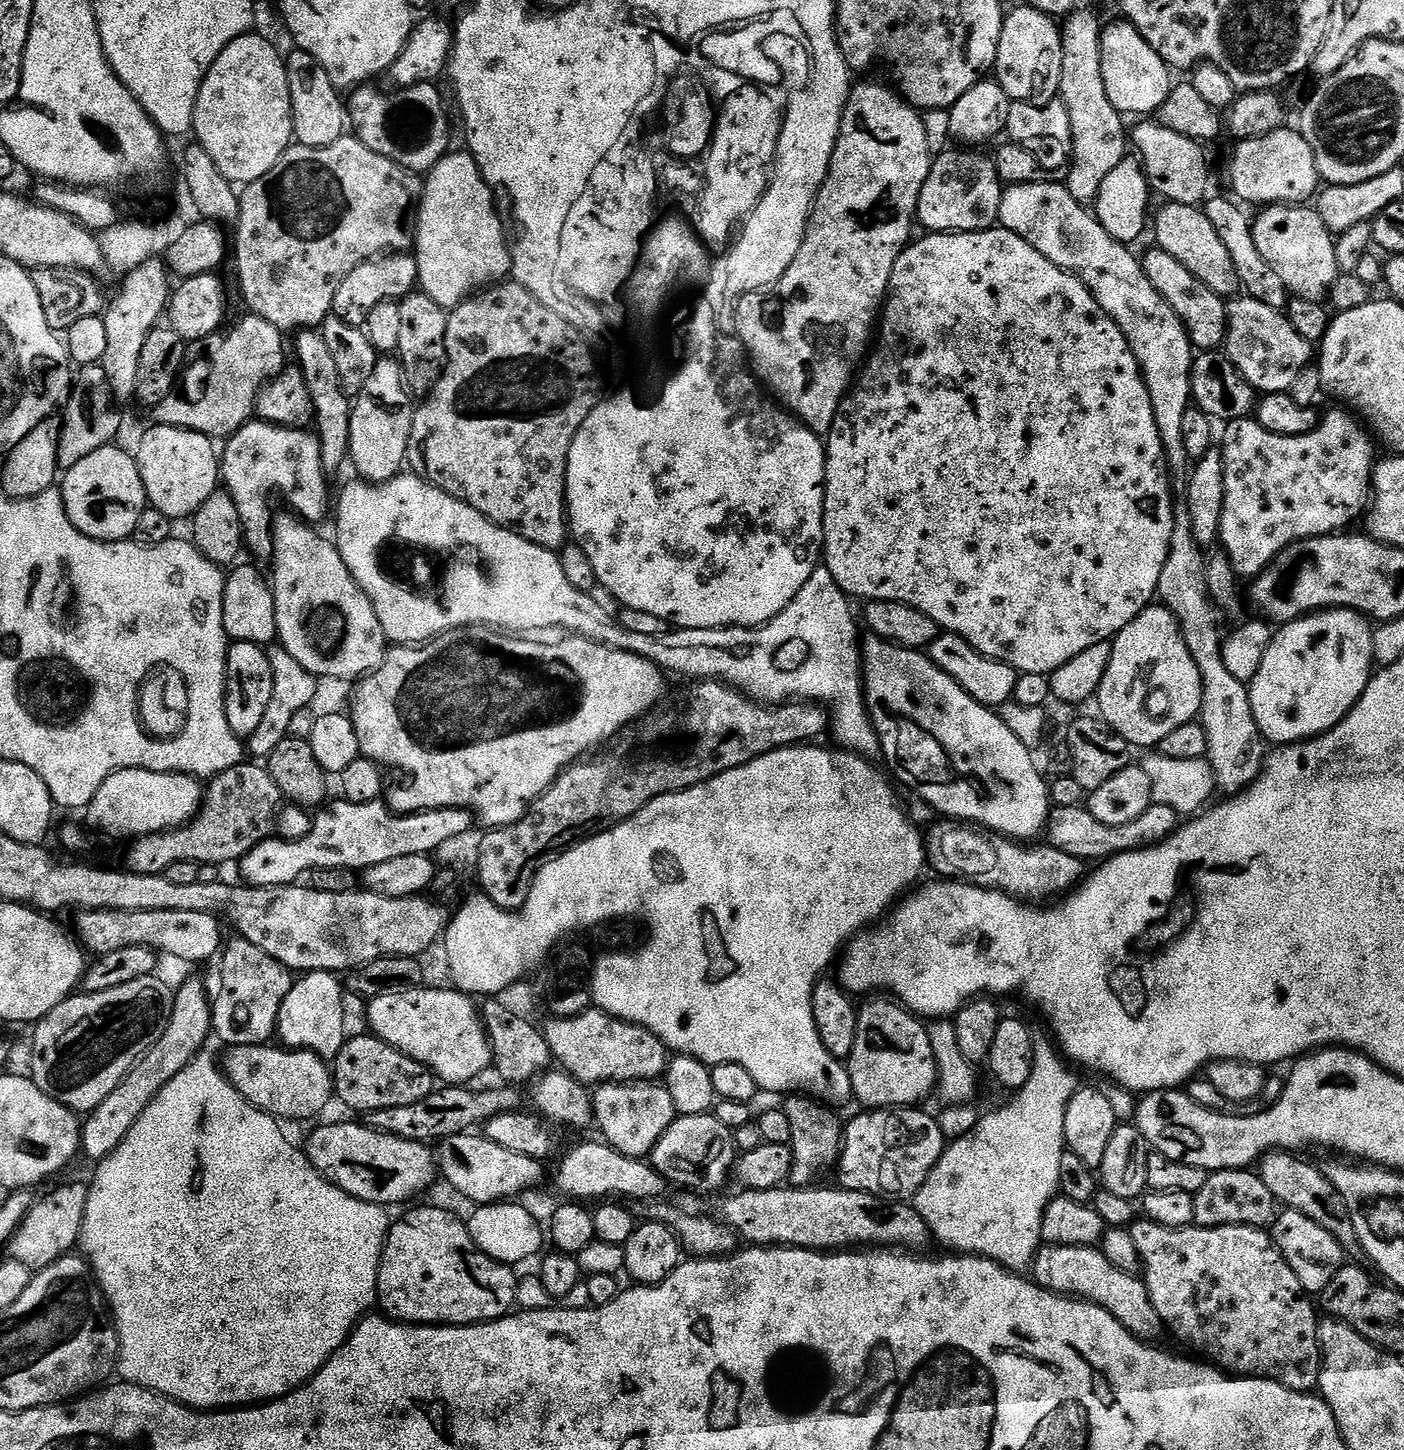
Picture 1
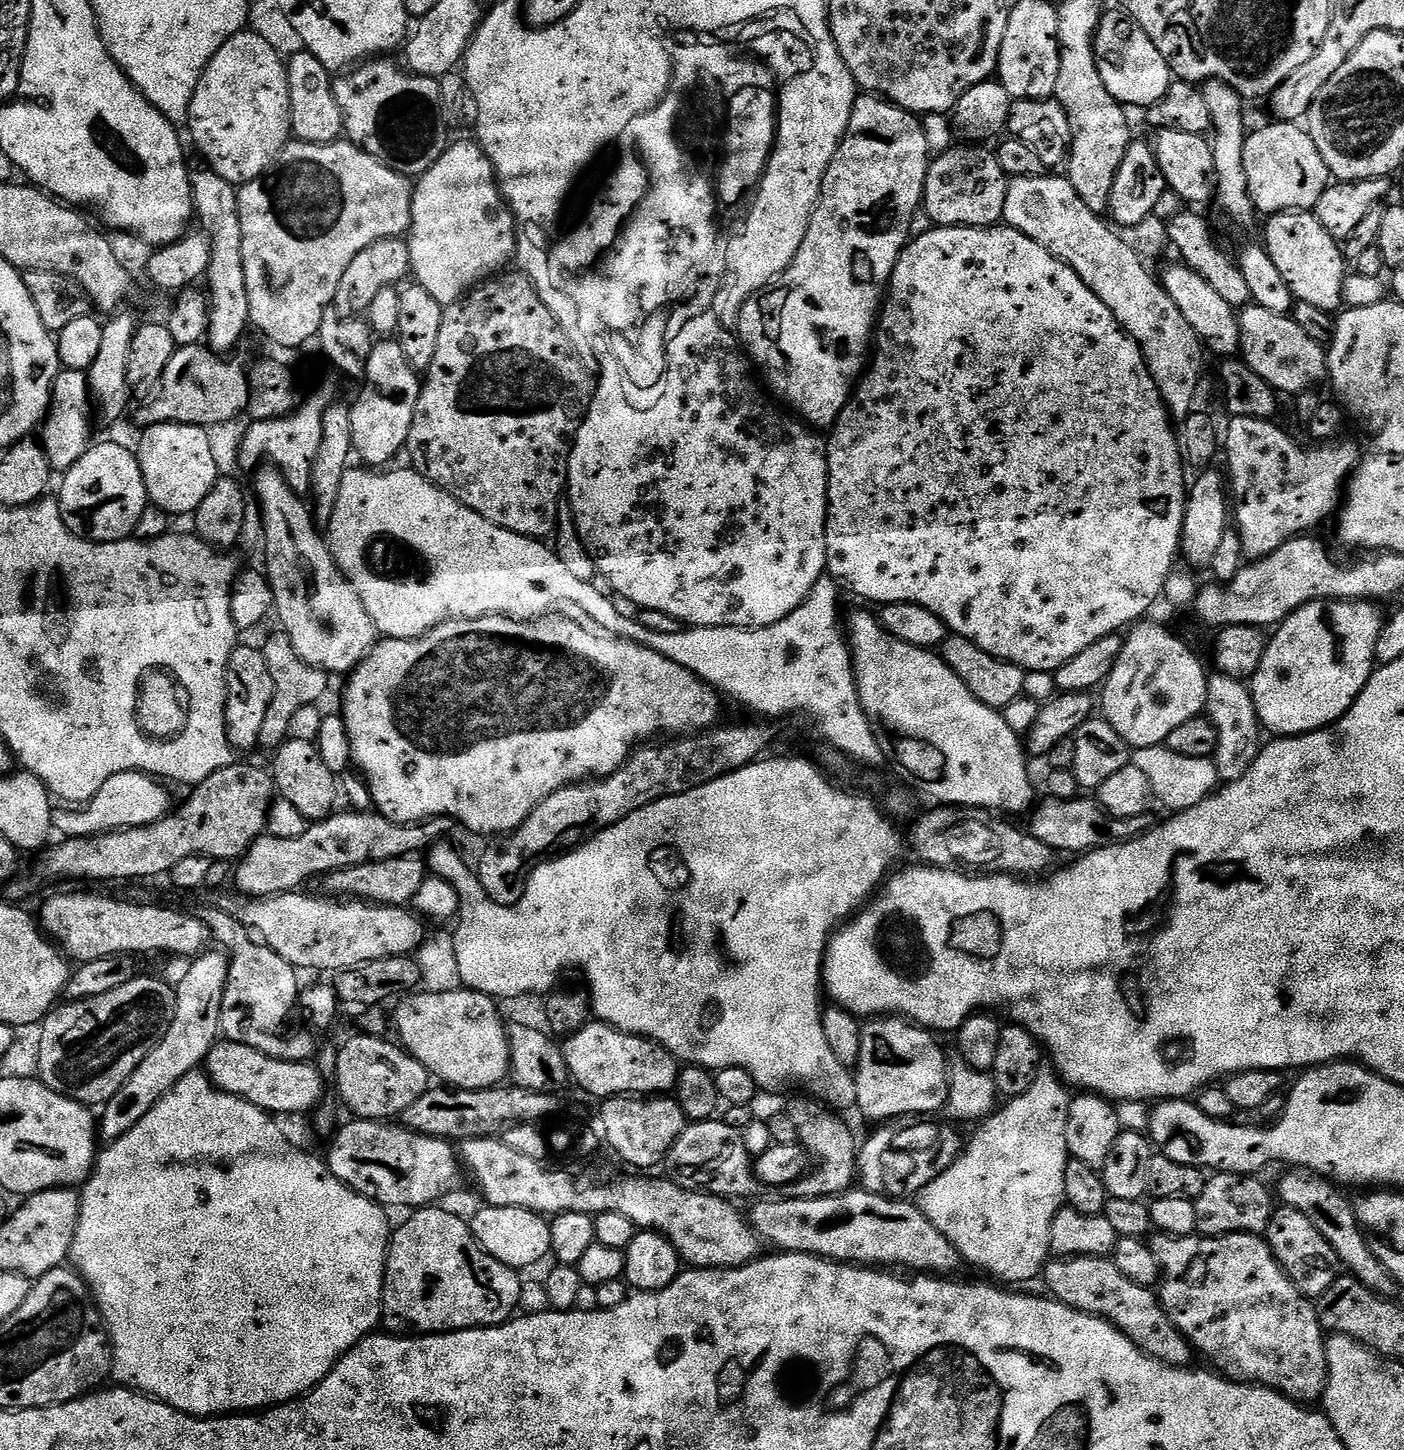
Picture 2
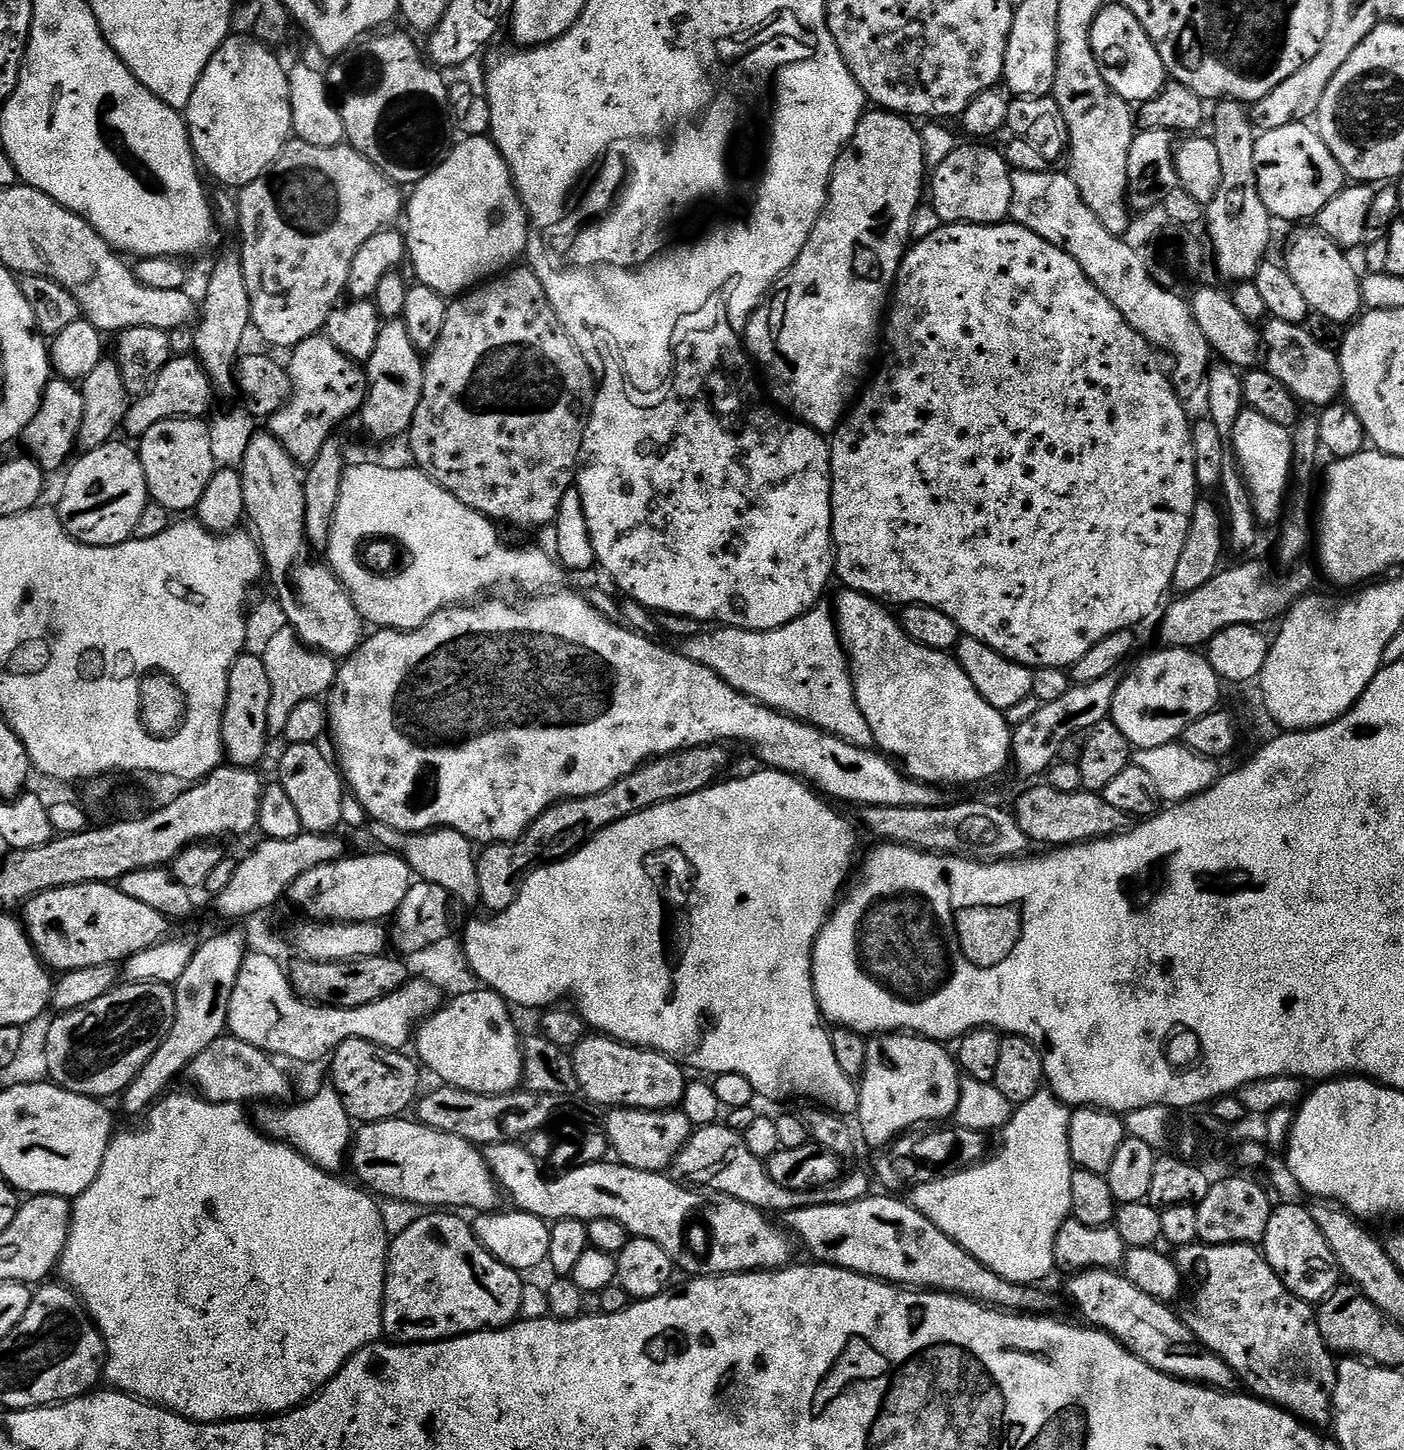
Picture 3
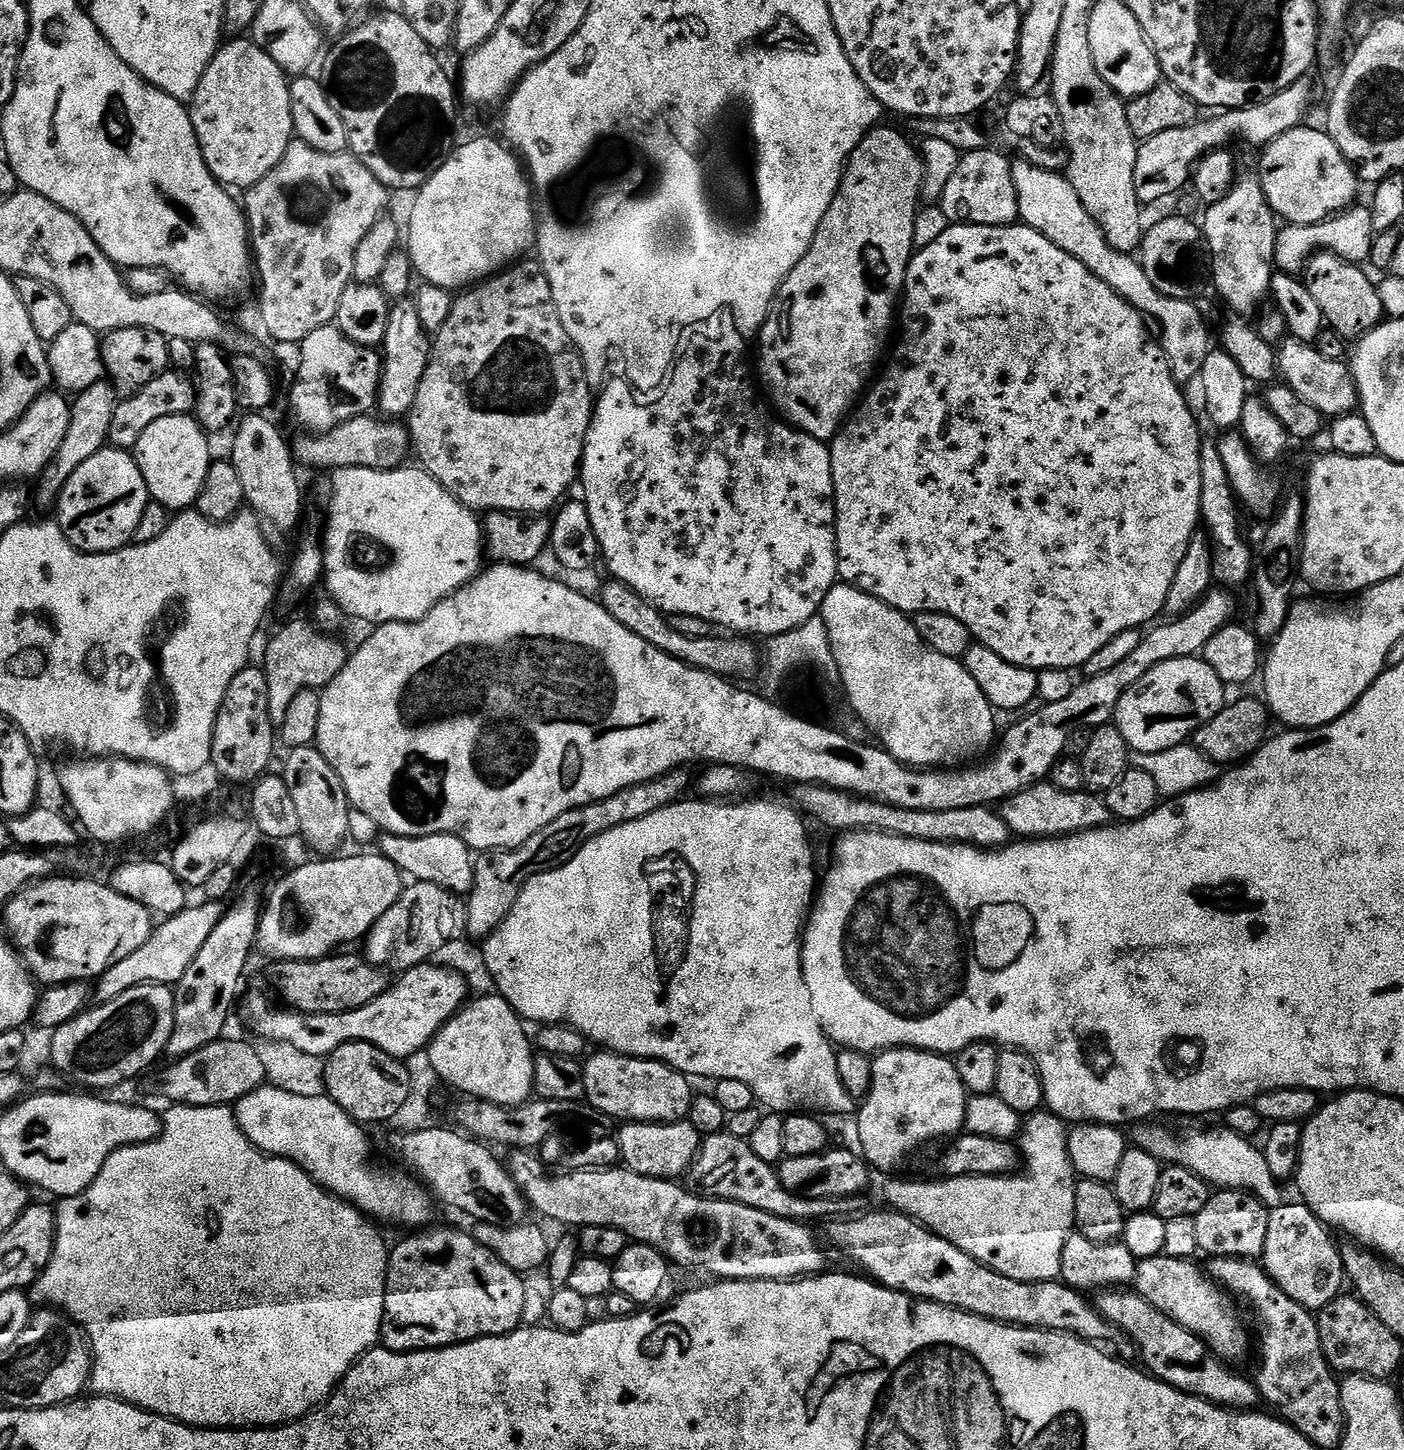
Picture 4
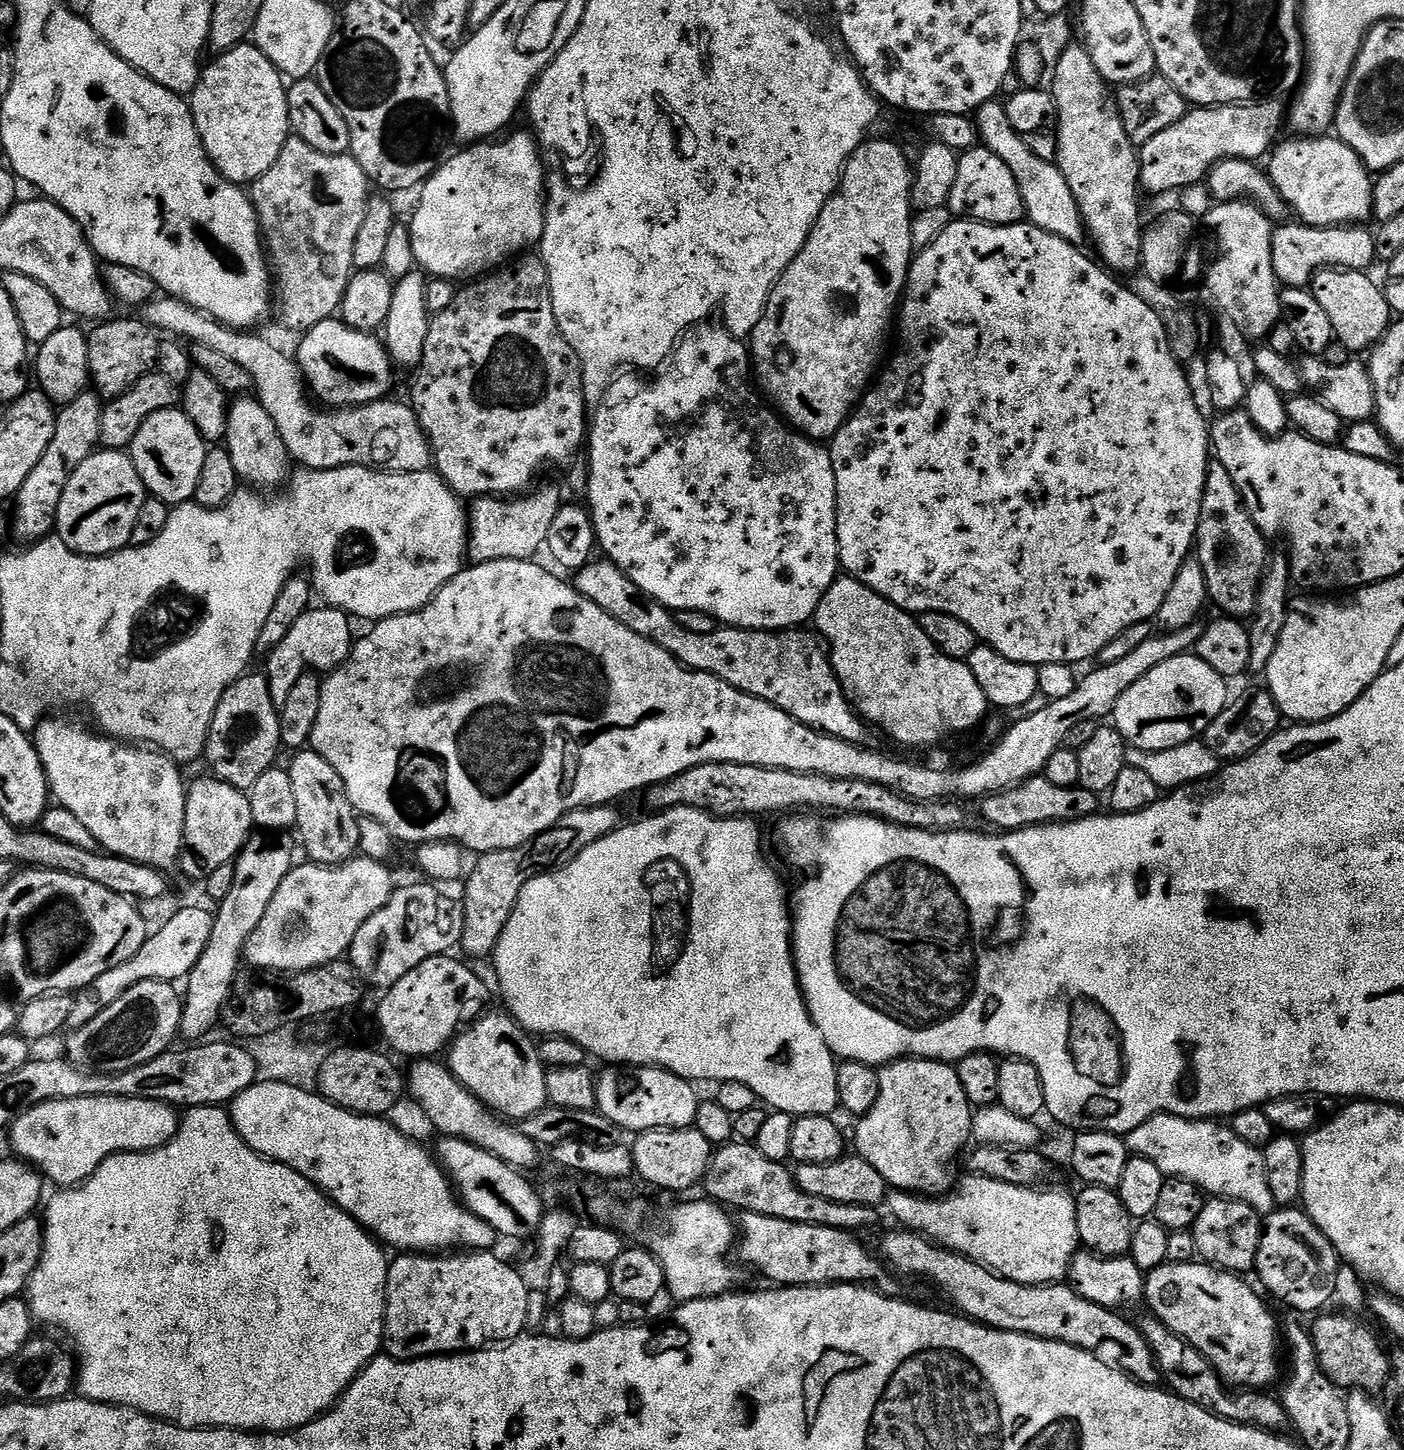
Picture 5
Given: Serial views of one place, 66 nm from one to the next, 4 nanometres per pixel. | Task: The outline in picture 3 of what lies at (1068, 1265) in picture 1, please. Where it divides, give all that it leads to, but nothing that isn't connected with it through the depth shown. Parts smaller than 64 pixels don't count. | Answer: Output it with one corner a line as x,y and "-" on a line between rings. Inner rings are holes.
1095,1268
1078,1272
1067,1277
1068,1296
1072,1299
1074,1307
1080,1311
1079,1319
1085,1325
1099,1328
1101,1332
1107,1332
1115,1340
1119,1340
1121,1346
1128,1349
1133,1356
1137,1356
1146,1366
1158,1370
1162,1374
1172,1376
1175,1380
1184,1380
1188,1384
1202,1384
1206,1388
1217,1388
1220,1392
1236,1392
1238,1381
1234,1370
1226,1366
1226,1362
1218,1354
1201,1344
1192,1331
1184,1325
1183,1319
1171,1312
1169,1305
1138,1290
1119,1271
1110,1268

